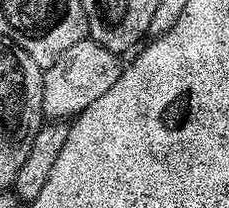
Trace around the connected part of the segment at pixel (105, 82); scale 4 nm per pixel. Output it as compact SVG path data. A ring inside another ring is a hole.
M91 38L76 40L52 65L45 67L42 75L42 113L50 120L70 120L88 104L100 100L122 74L123 63L119 55L96 44Z

